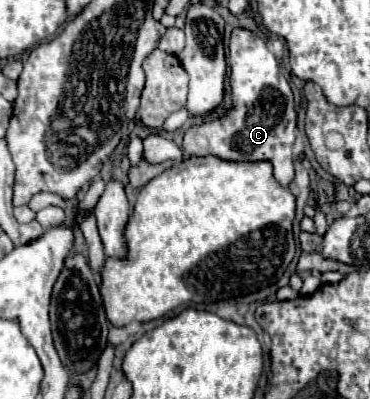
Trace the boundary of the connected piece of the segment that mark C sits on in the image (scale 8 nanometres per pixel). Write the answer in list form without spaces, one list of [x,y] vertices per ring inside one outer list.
[[[233,29],[229,39],[229,67],[231,91],[235,109],[227,111],[215,121],[195,125],[185,133],[183,151],[187,157],[215,155],[229,161],[257,161],[269,159],[279,183],[293,181],[293,141],[295,141],[295,103],[293,91],[283,77],[275,55],[267,43],[249,29]]]

